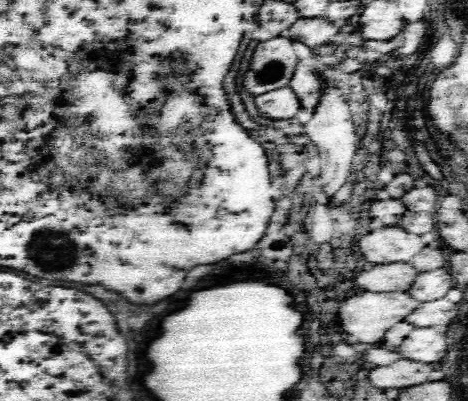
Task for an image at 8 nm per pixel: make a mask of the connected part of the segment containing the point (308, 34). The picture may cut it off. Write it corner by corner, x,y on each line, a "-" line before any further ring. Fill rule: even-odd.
299,19
289,29
291,41
301,41
301,43
309,45
311,49
319,49
323,45
333,45
337,41
339,33
341,33
341,27
331,23
329,19

